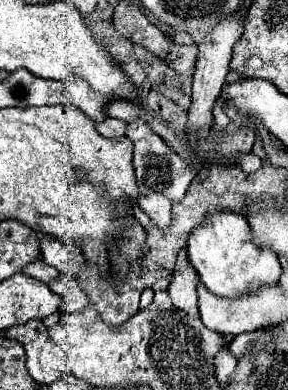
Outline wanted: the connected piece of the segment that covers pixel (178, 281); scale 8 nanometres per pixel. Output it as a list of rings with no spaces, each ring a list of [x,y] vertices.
[[[185,249],[177,255],[177,263],[173,269],[173,281],[171,287],[167,289],[175,309],[185,311],[191,317],[199,317],[199,309],[197,309],[197,283],[199,283],[199,275],[193,269],[193,265],[187,259]]]

